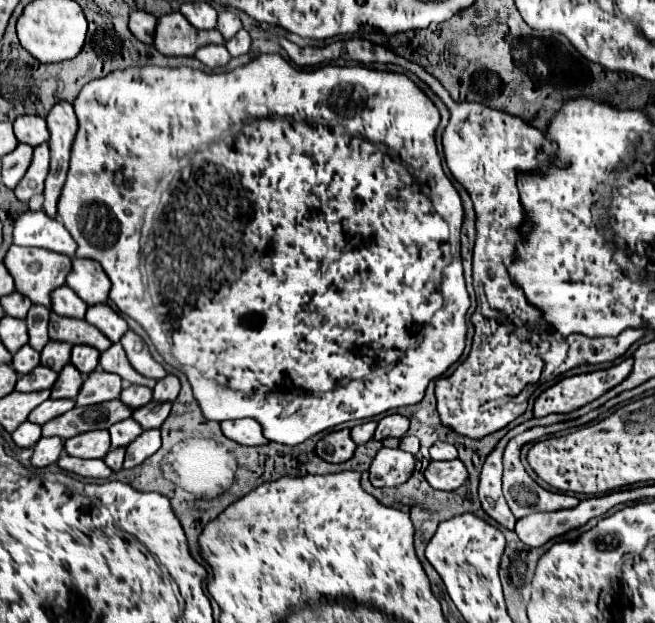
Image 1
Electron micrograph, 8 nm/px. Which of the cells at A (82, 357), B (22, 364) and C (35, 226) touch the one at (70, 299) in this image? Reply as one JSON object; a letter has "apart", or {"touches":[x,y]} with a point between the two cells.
{"A":"apart","B":"apart","C":"apart"}

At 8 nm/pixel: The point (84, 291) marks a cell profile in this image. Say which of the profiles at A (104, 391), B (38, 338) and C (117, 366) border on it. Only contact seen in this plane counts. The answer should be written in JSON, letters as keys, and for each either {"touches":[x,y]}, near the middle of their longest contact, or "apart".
{"A":"apart","B":"apart","C":"apart"}

